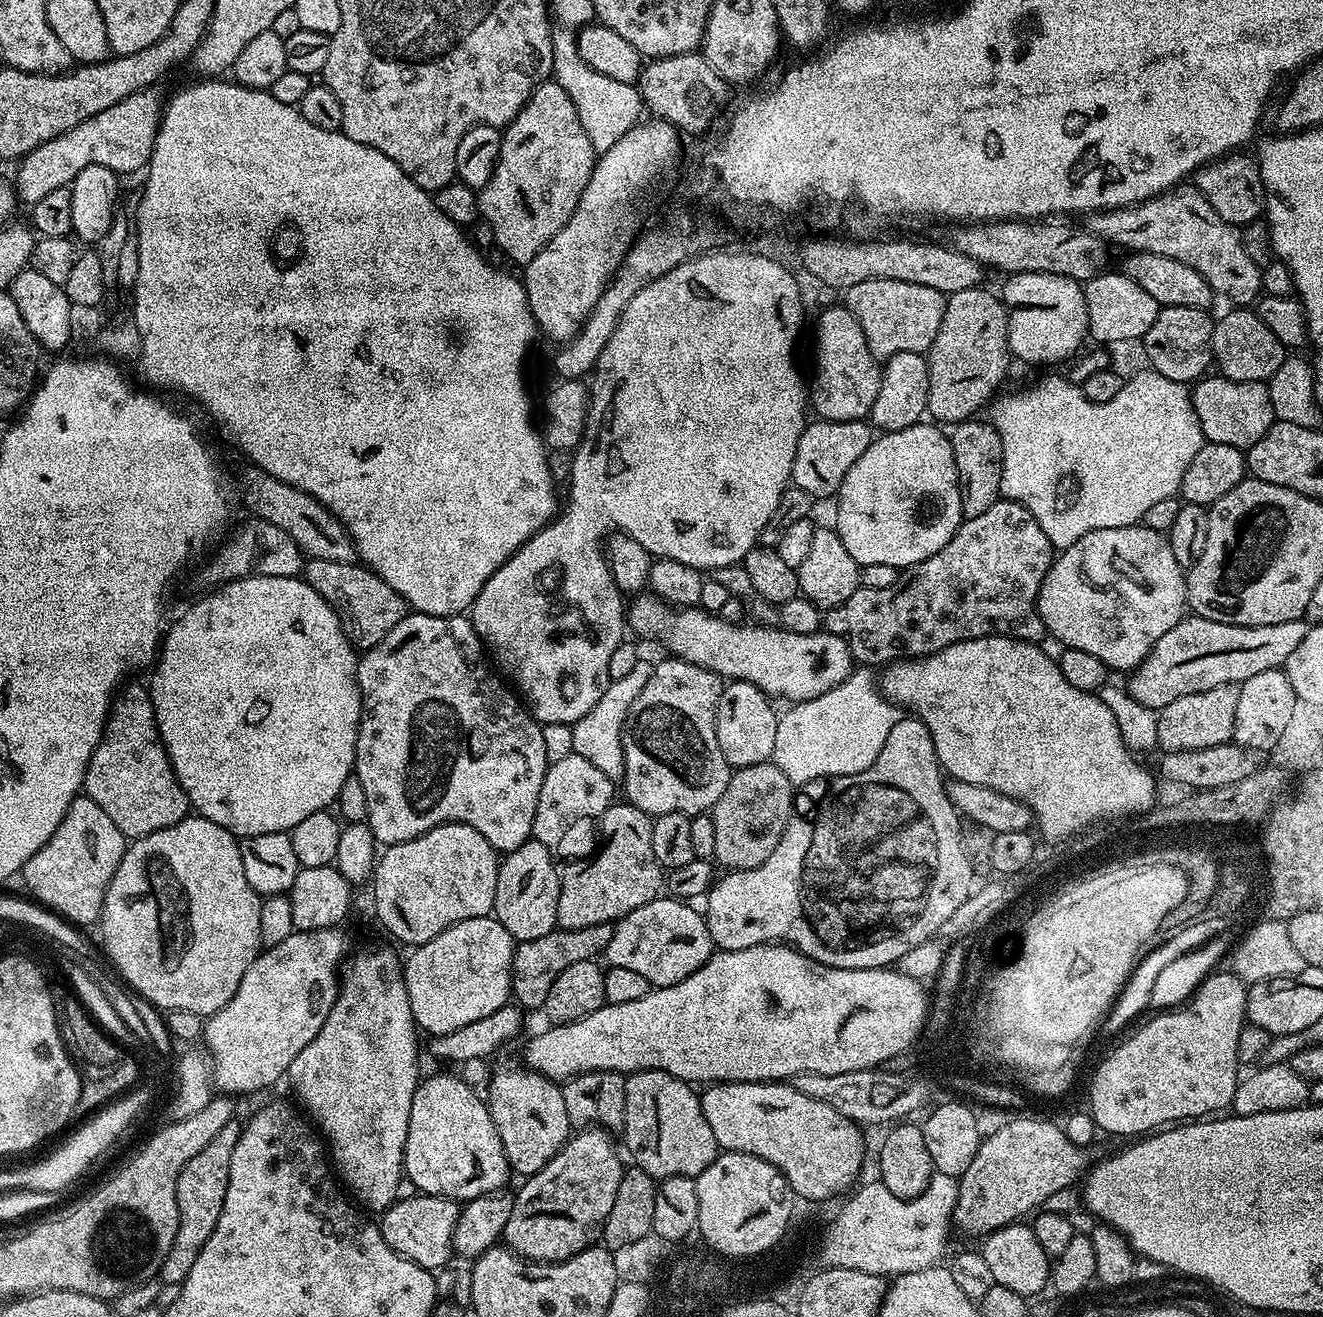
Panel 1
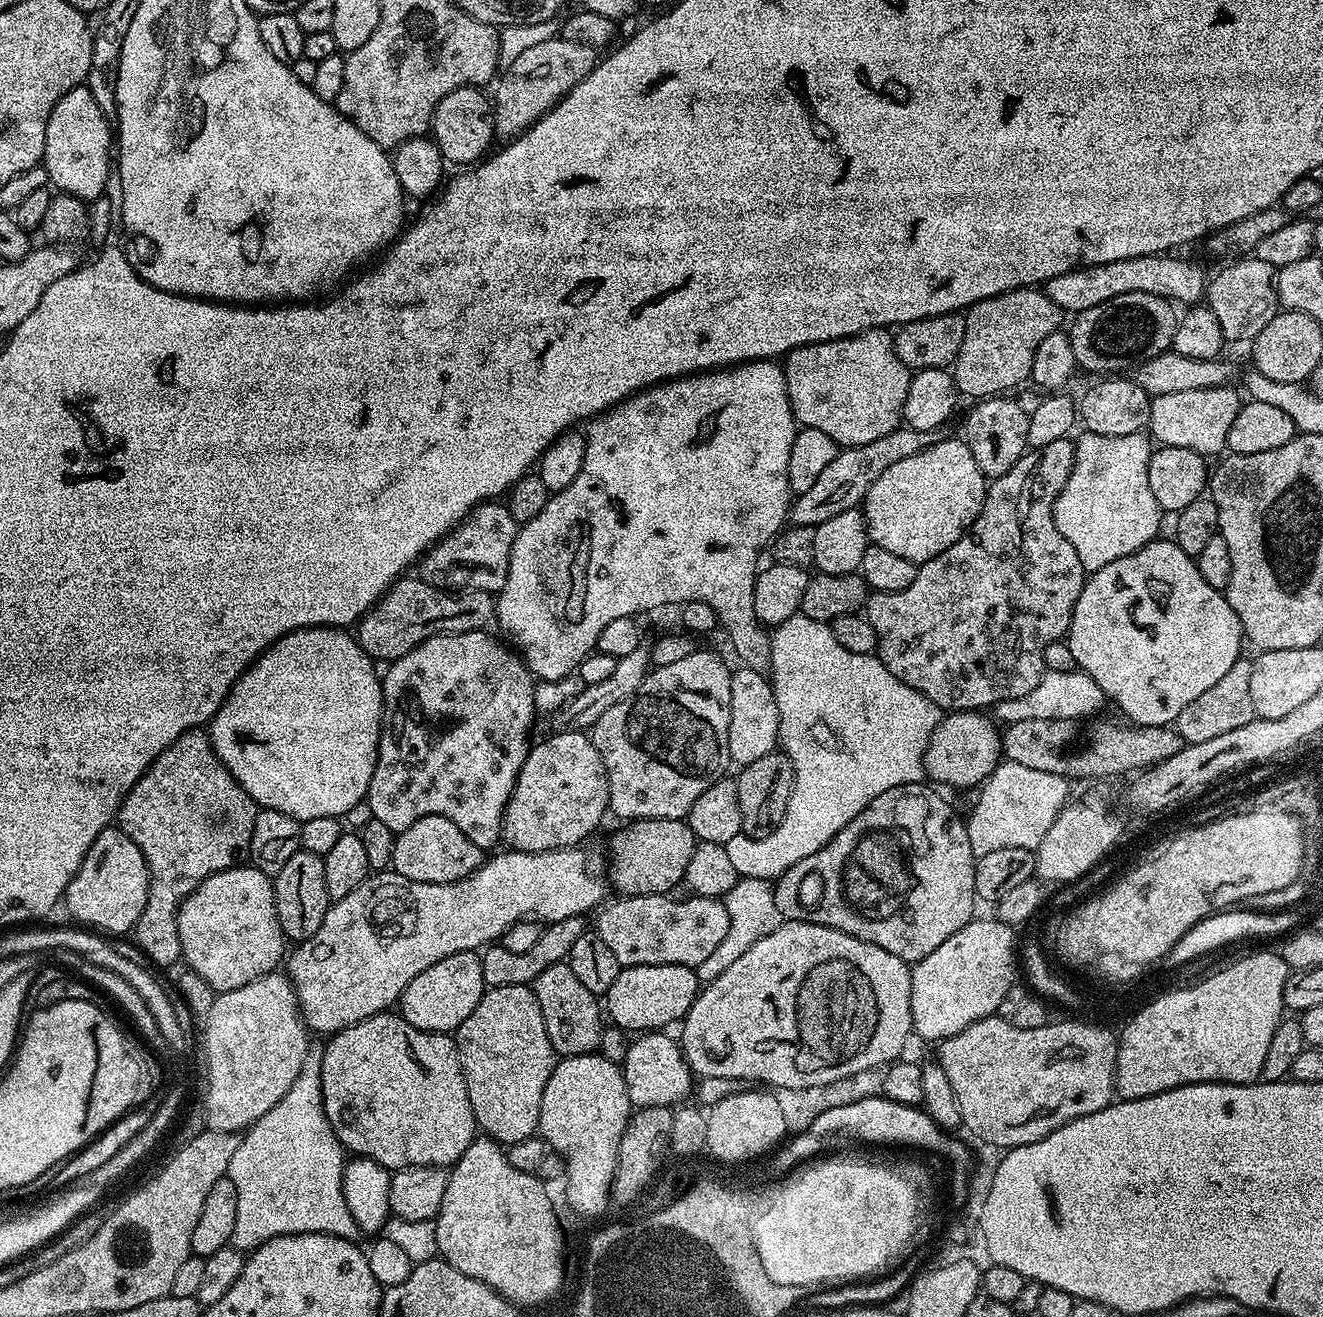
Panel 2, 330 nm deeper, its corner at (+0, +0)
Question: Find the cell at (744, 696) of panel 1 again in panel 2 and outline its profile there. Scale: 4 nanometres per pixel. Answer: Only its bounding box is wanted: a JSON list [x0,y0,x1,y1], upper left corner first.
[730,666,780,766]

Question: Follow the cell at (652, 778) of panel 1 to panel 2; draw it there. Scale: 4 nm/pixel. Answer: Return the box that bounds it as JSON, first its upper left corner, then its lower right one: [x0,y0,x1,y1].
[590,650,733,822]

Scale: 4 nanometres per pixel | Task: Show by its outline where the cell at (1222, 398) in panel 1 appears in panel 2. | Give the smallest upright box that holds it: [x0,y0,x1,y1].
[1148,384,1242,458]

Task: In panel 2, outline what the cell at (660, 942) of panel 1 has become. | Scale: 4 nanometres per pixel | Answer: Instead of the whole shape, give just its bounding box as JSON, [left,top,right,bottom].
[594,894,731,968]

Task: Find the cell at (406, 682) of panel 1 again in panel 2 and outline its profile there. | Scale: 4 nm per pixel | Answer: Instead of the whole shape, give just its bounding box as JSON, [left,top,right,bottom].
[367,631,538,850]

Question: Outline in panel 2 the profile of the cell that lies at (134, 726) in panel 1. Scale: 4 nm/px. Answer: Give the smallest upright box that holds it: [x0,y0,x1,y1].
[118,727,258,968]

